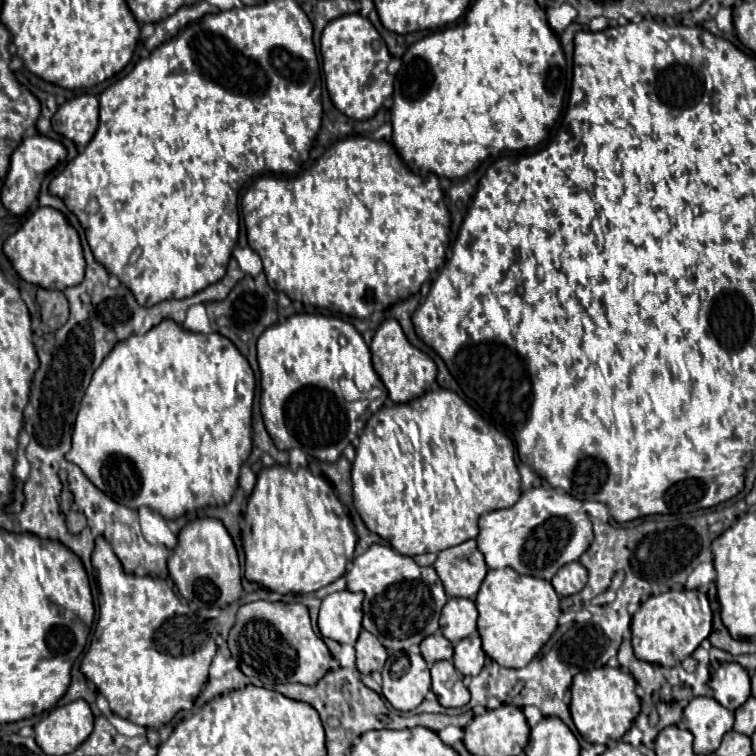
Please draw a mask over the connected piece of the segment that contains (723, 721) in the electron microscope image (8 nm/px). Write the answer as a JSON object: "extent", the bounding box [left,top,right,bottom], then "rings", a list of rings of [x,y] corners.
{"extent":[684,698,734,754],"rings":[[[692,698],[684,708],[684,728],[694,734],[694,752],[712,754],[726,732],[734,726],[734,714],[718,704],[714,698]]]}

